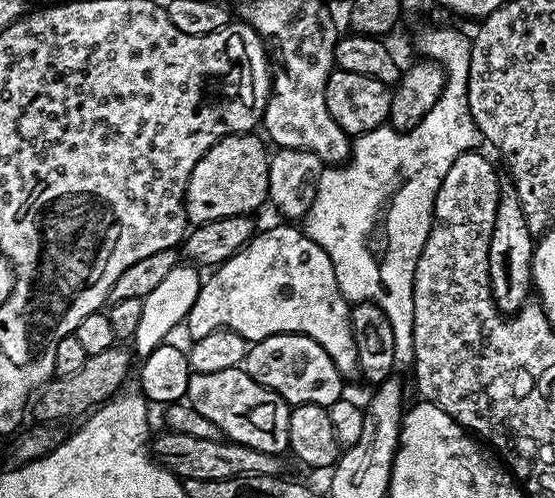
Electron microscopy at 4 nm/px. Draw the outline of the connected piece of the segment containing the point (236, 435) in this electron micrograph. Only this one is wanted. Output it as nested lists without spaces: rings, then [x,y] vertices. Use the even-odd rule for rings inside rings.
[[[240,367],[225,368],[221,372],[192,373],[185,398],[189,405],[201,412],[201,416],[205,416],[205,420],[213,420],[213,424],[219,426],[220,435],[224,439],[270,454],[282,455],[288,449],[291,406],[277,392],[257,384],[257,380],[250,378]]]

